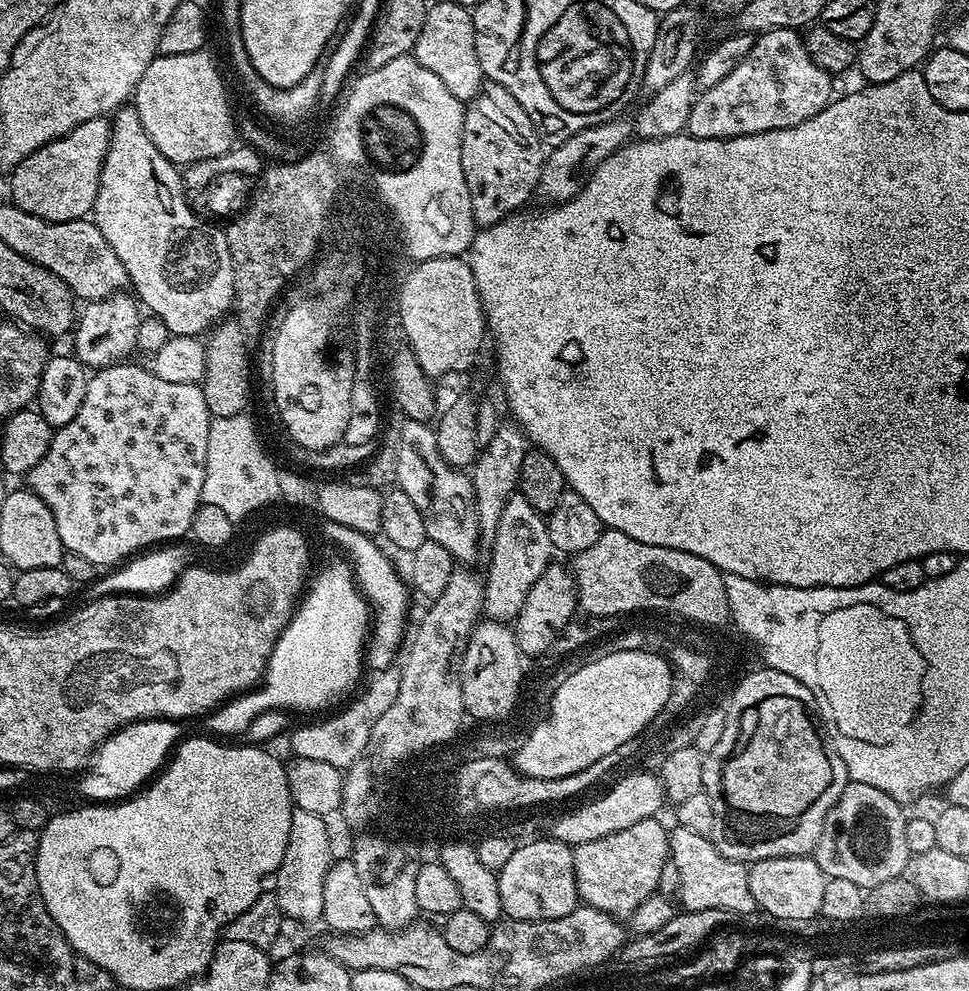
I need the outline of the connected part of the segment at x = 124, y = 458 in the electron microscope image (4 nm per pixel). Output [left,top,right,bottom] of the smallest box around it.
[26,362,213,566]

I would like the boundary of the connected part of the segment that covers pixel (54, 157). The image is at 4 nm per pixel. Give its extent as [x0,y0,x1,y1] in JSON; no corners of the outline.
[11,116,111,223]

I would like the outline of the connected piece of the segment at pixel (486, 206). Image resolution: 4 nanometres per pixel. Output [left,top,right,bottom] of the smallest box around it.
[460,82,546,228]

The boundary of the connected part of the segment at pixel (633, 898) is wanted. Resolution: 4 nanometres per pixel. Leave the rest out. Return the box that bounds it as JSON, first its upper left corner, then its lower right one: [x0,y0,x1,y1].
[574,818,669,918]

